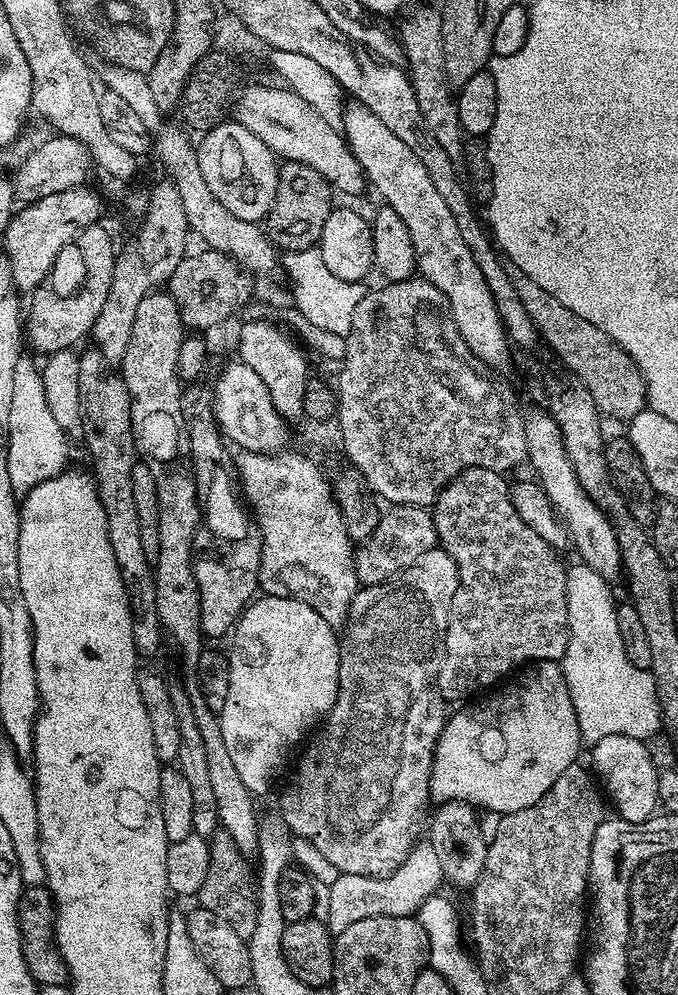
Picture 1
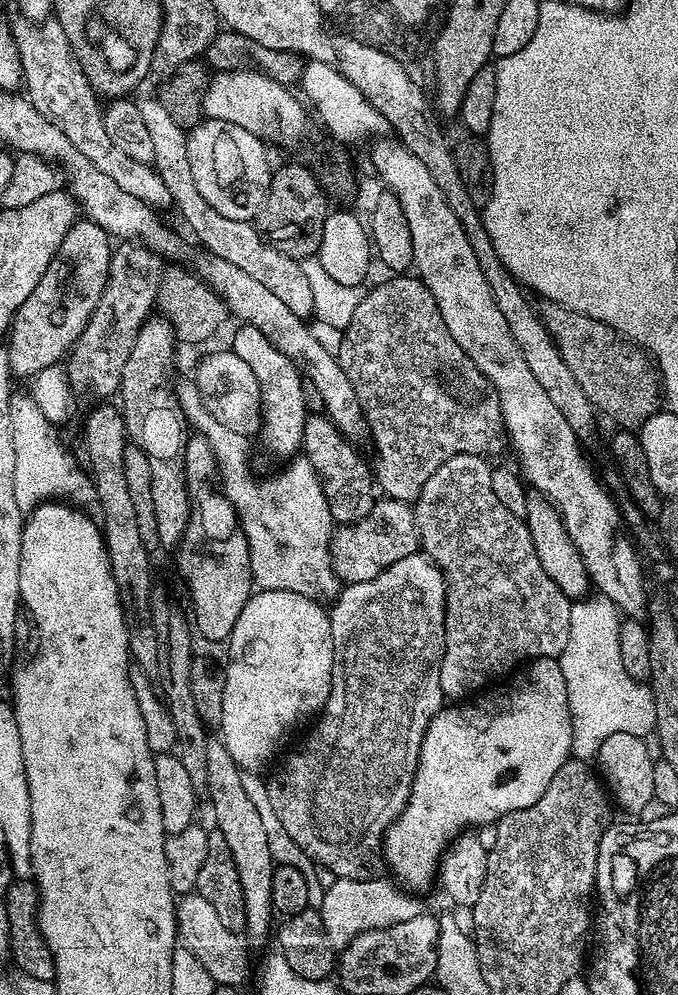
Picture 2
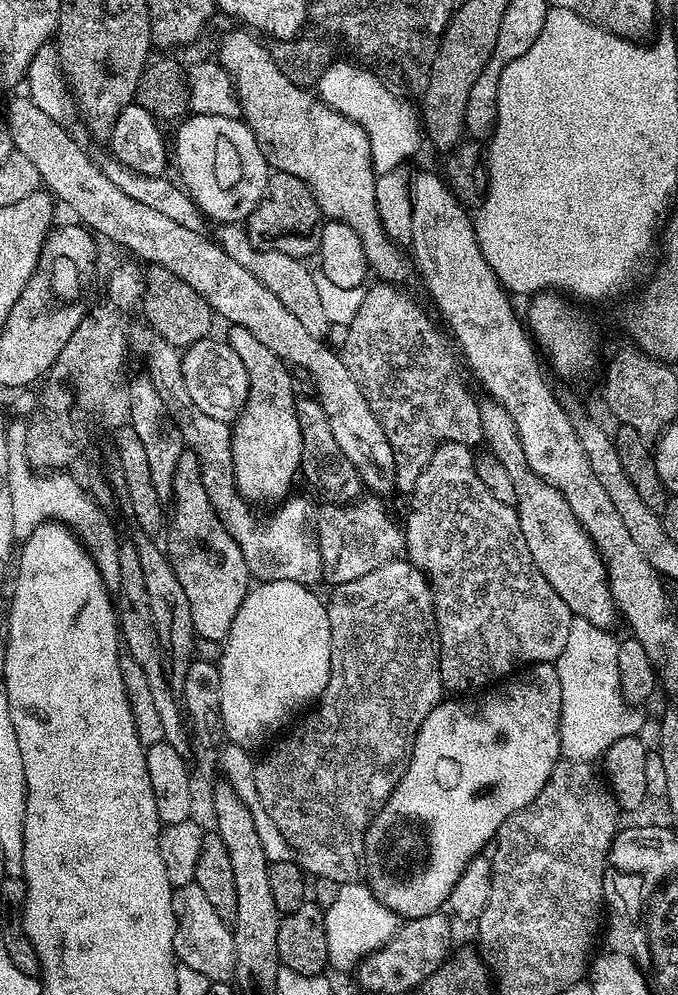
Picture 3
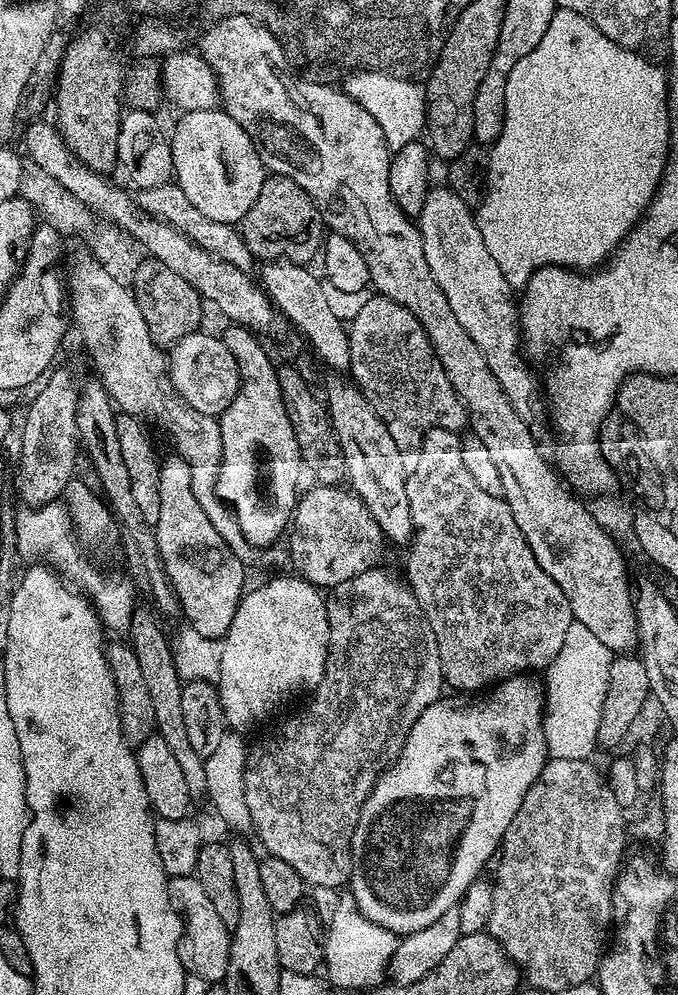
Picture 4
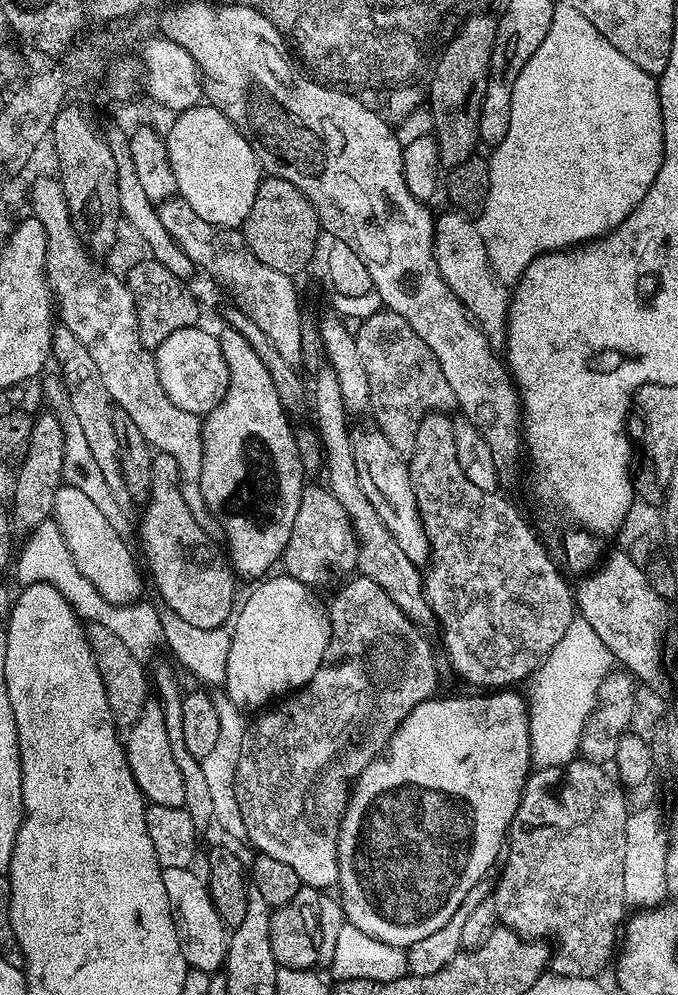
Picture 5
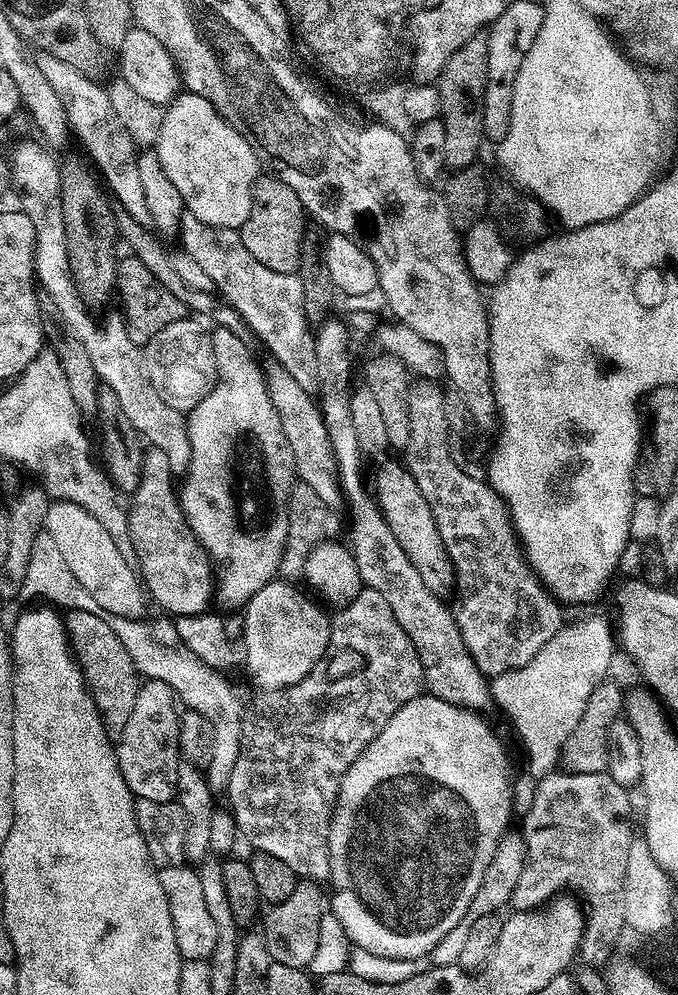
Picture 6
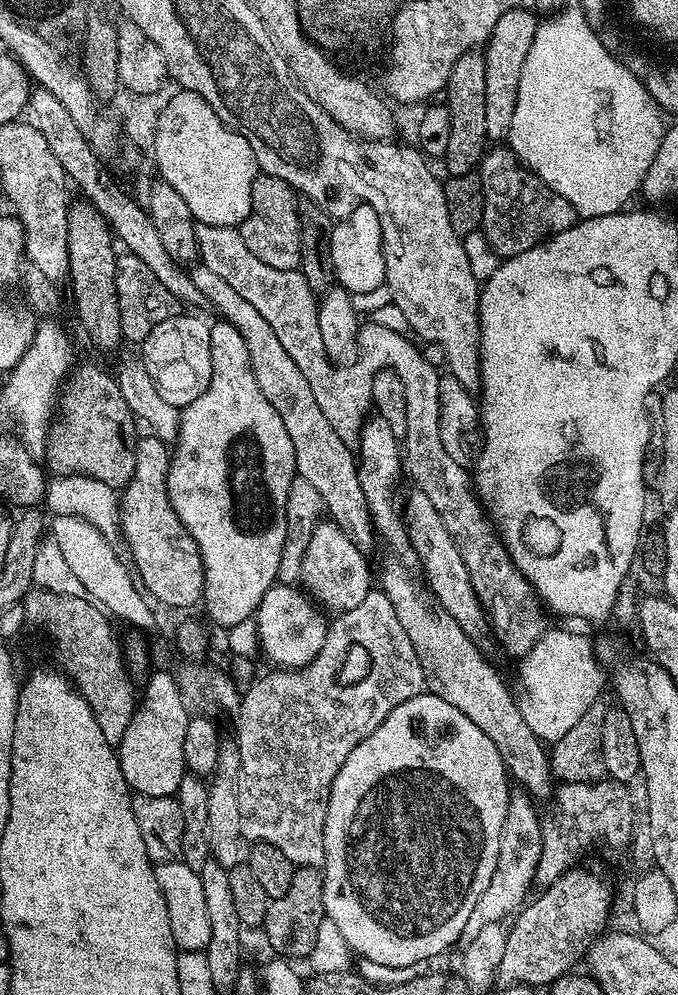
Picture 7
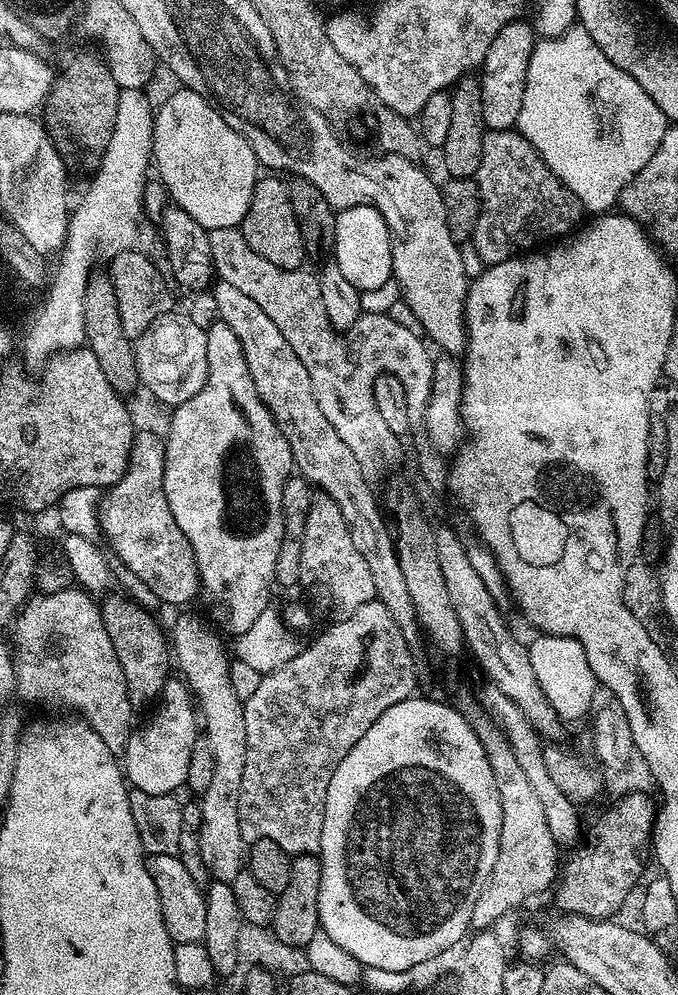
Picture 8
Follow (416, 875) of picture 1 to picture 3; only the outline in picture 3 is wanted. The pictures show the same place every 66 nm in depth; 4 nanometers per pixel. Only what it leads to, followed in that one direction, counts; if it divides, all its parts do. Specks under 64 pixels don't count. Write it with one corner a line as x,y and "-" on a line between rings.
361,881
339,885
336,897
324,911
324,933
328,963
331,969
355,969
360,960
389,941
400,925
399,917

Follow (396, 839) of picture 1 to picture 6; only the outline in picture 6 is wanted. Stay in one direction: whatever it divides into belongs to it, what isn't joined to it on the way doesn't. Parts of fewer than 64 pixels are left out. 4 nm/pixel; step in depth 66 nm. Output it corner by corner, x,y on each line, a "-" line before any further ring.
361,587
360,593
337,612
340,613
334,616
332,620
332,633
330,634
328,650
324,653
324,657
316,663
314,670
310,670
308,676
285,688
269,688
255,693
257,696
252,700
252,708
250,704
247,709
246,719
241,730
240,753
237,762
234,763
233,772
229,776
226,787
226,795
228,794
228,802
231,805
228,806
231,815
236,820
239,835
243,839
245,836
253,844
251,846
253,849
266,854
274,854
274,858
282,858
282,862
286,862
286,866
290,866
290,870
294,870
297,877
317,882
327,881
330,874
328,831
332,821
332,809
336,807
336,799
340,793
340,783
346,774
346,770
360,757
364,747
379,734
382,726
386,726
388,719
399,708
406,706
406,702
410,702
425,691
424,671
422,670
422,662
418,658
418,650
414,650
412,639
406,634
406,630
402,630
402,626
398,626
398,618
394,618
390,606
386,606
386,598
382,598
382,594
378,594
378,590

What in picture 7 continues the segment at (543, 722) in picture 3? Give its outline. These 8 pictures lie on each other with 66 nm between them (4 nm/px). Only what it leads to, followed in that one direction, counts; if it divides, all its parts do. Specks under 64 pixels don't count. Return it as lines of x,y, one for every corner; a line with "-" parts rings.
427,690
419,696
402,702
402,706
394,706
390,714
372,731
354,750
332,783
332,793
328,799
328,813
324,823
324,915
333,920
334,925
342,932
352,952
357,957
370,962
381,963
382,966
404,967
422,959
432,960
439,952
460,940
460,934
466,926
466,918
474,911
478,898
482,898
482,890
490,886
490,878
498,862
498,842
504,819
508,813
510,799
510,776
504,766
503,758
498,754
494,742
458,706
450,706
450,702
442,702
434,693

